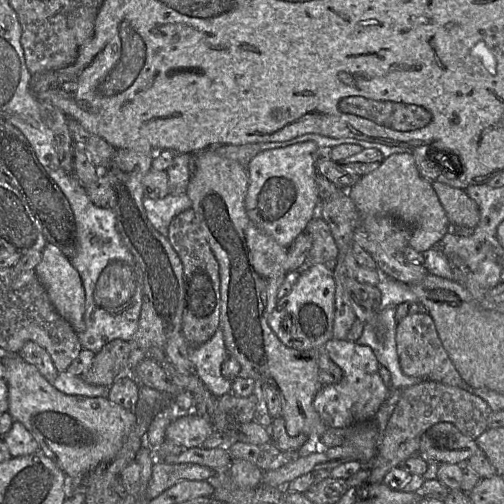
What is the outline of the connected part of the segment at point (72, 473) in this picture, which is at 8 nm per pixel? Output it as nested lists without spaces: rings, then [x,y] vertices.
[[[9,354],[2,361],[8,386],[8,413],[14,421],[25,426],[39,444],[39,450],[56,463],[65,477],[83,477],[97,465],[116,456],[136,424],[134,411],[111,402],[107,397],[66,395],[18,354]]]

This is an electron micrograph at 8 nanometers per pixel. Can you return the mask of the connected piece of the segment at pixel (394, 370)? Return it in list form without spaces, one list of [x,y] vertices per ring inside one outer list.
[[[396,308],[381,310],[375,321],[364,324],[358,344],[368,345],[375,354],[380,365],[385,366],[391,377],[391,388],[404,389],[423,381],[418,377],[406,375],[400,366],[396,344],[397,319]]]

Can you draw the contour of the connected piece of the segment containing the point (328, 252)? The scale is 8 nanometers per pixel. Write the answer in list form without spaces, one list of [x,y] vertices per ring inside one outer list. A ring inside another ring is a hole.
[[[315,215],[304,231],[312,236],[312,246],[302,265],[302,271],[315,264],[323,264],[332,272],[339,250],[328,224],[322,217]]]

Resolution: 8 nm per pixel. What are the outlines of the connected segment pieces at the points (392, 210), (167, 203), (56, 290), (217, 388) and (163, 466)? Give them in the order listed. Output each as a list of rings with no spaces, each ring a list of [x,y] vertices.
[[[411,152],[391,154],[377,169],[360,176],[347,194],[361,215],[392,216],[411,226],[412,235],[408,245],[418,252],[436,247],[451,229],[431,182],[420,175]]]
[[[186,193],[168,194],[160,199],[144,196],[143,206],[153,227],[167,237],[168,227],[172,219],[182,211],[191,208],[192,202]]]
[[[47,243],[34,271],[56,311],[71,324],[77,334],[83,332],[85,291],[71,260],[58,247]]]
[[[220,328],[202,345],[189,346],[188,357],[194,366],[194,373],[214,396],[219,399],[231,392],[232,381],[226,379],[221,372],[222,363],[227,357],[227,349]]]
[[[156,460],[152,467],[146,495],[151,500],[178,482],[208,480],[212,475],[213,472],[210,468],[199,464],[168,464]]]

